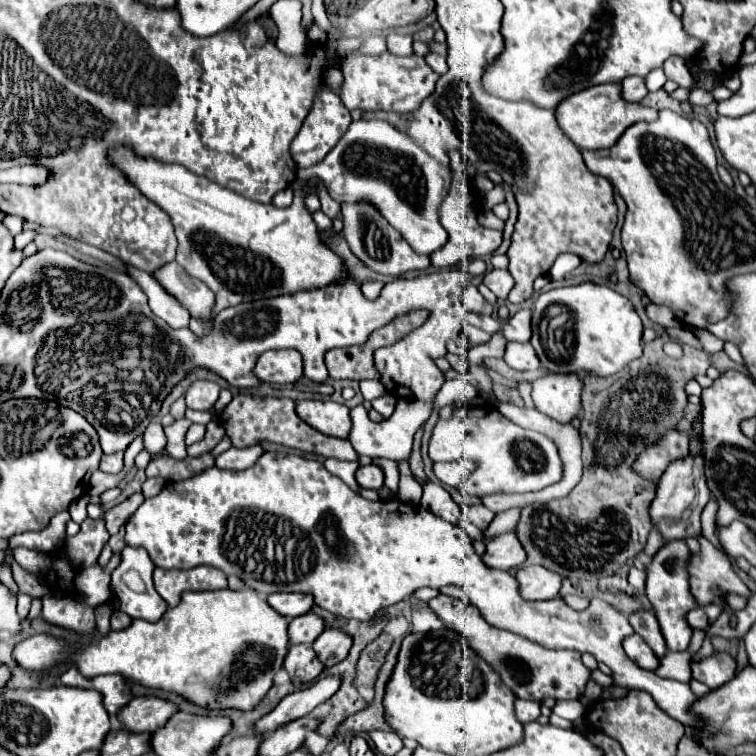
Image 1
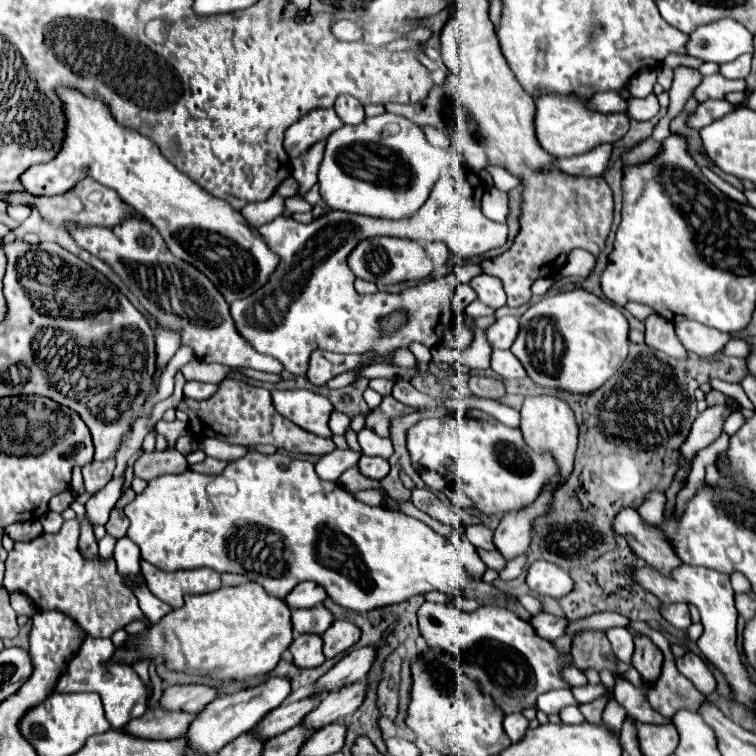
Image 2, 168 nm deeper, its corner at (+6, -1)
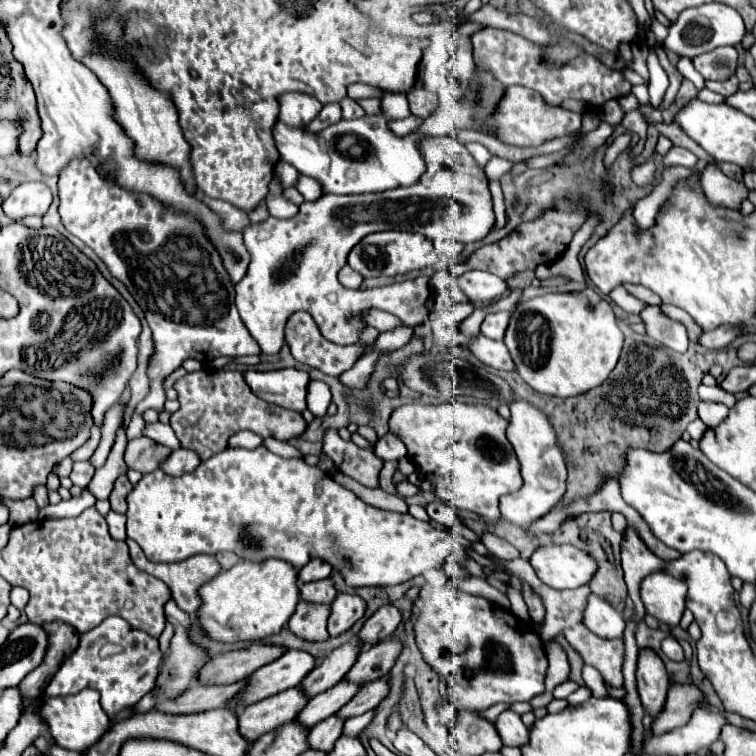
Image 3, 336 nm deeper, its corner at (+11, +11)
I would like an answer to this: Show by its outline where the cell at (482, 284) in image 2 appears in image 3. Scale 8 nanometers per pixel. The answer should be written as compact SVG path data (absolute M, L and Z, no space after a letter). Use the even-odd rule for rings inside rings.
M466 272L458 278L458 286L470 302L492 302L510 288L504 280L488 272Z

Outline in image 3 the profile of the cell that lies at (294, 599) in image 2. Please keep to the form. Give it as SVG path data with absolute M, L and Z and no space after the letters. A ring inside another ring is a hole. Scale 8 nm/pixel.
M310 560L302 570L300 570L300 582L310 582L310 580L324 580L332 572L330 564L324 564L324 560Z

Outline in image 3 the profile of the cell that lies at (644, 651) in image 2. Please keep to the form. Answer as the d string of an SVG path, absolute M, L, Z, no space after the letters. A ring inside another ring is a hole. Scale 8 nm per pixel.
M640 650L638 654L638 694L644 710L652 716L652 720L662 712L664 700L670 688L668 672L662 660L652 650Z

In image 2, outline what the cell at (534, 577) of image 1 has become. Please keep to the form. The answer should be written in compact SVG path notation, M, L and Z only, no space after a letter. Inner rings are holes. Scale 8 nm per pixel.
M541 560L541 562L533 562L529 566L527 586L541 596L561 598L573 590L573 580L559 566Z

